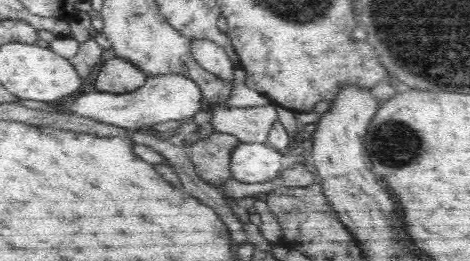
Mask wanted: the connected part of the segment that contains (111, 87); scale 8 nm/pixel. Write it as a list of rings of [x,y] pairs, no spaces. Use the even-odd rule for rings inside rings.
[[[123,59],[105,61],[96,78],[97,91],[108,95],[123,95],[141,88],[147,77],[137,67]]]

